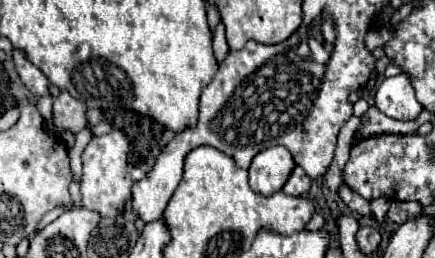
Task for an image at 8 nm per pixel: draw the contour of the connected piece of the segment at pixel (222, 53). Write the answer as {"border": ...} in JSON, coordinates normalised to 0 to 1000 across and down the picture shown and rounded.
{"border":[[[503,85],[499,109],[494,109],[490,194],[494,194],[494,225],[499,225],[499,240],[508,240],[508,233],[522,217],[522,202],[526,202],[526,178],[522,178],[522,155],[517,155],[517,101],[513,101],[513,85]]]}

